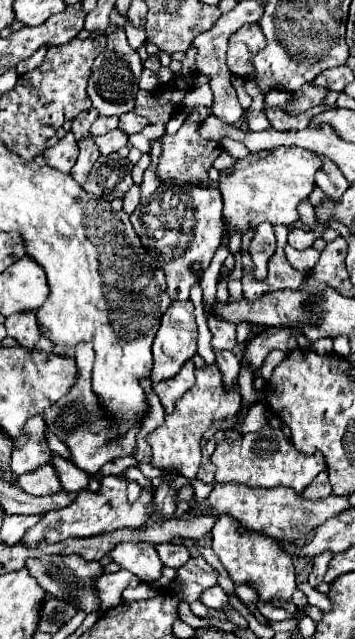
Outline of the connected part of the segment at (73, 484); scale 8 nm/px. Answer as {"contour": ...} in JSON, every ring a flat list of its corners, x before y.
{"contour":[[53,456,51,462,53,462,55,470,59,470,59,478,61,478,61,484,65,490,73,490,73,492,79,492,79,490,93,490,95,492,95,490,99,490,97,478,79,470,71,462,67,462,59,456]]}

